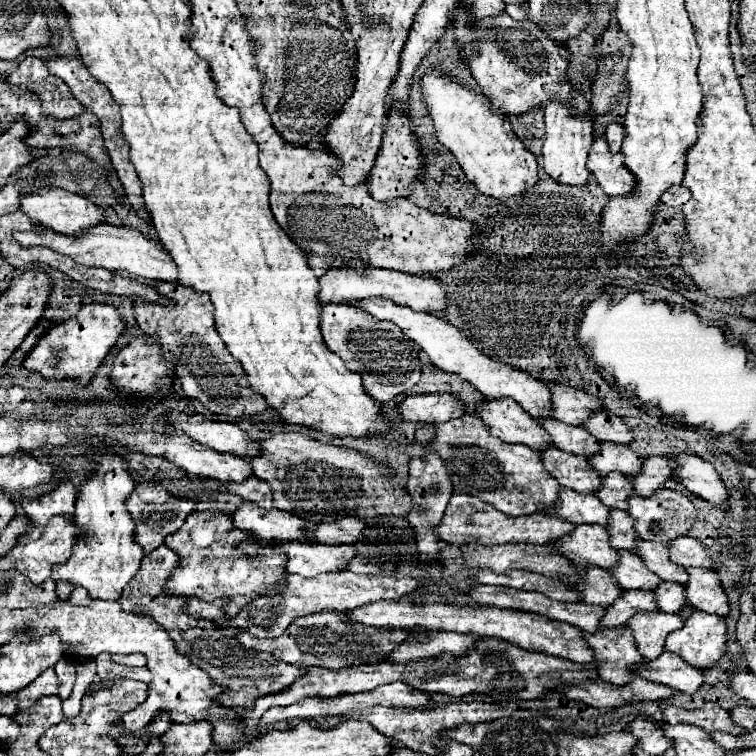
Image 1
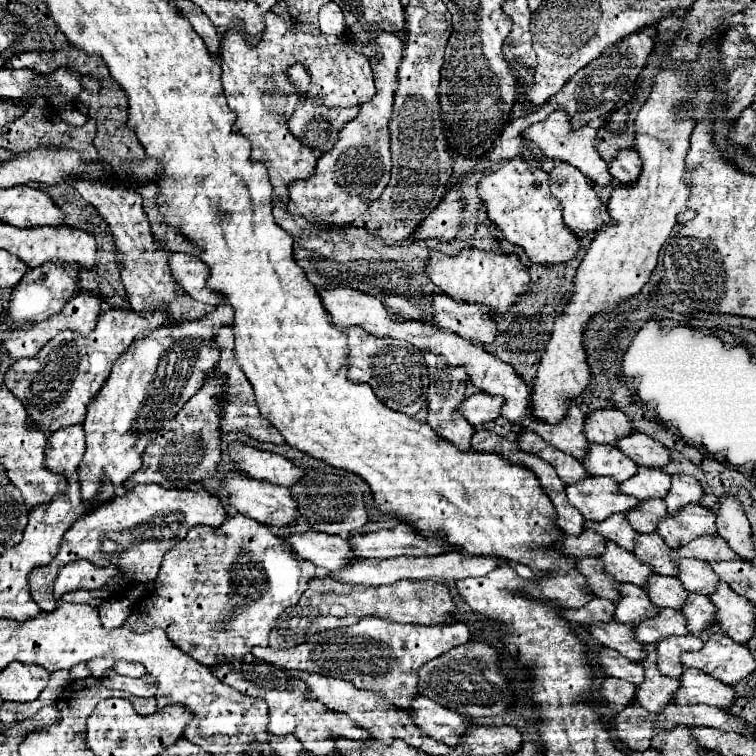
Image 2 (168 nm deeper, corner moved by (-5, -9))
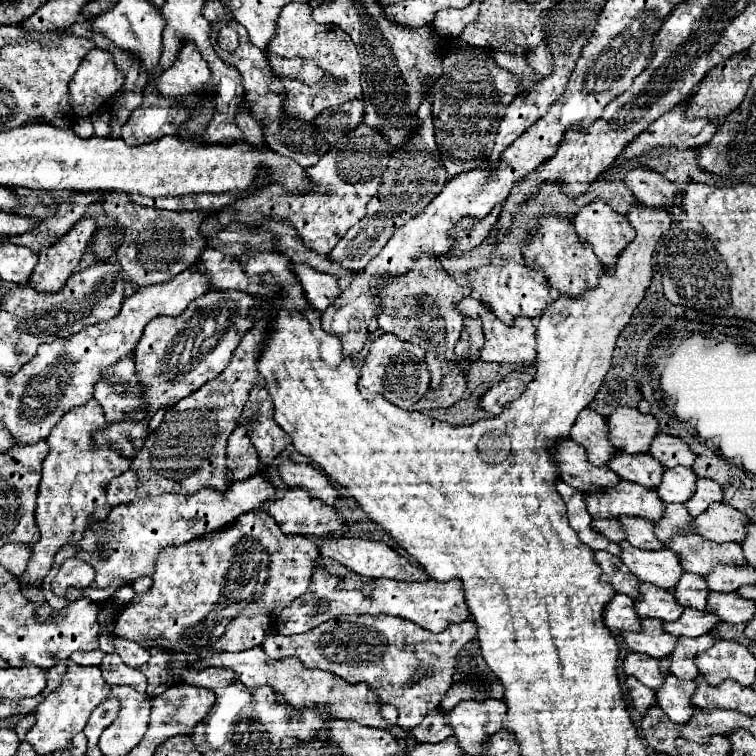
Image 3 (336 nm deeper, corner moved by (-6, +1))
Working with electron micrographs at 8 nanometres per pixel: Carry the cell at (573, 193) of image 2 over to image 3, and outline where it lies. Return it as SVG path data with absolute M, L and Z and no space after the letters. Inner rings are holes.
M598 197L578 209L574 215L574 227L580 241L590 243L596 257L608 267L612 267L626 243L634 239L634 229L628 219Z

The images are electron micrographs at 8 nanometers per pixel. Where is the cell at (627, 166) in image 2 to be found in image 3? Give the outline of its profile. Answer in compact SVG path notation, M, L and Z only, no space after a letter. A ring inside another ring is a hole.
M644 165L632 167L626 173L626 185L636 195L636 199L650 207L672 207L678 203L678 195L682 191L682 185L668 181L664 175L660 175L654 169L648 169Z

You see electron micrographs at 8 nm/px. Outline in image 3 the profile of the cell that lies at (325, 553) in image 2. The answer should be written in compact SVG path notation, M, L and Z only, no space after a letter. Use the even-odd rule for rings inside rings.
M324 537L320 547L320 555L326 559L336 559L336 563L352 569L354 573L360 573L362 577L386 577L386 579L404 579L404 581L426 581L430 579L428 573L420 567L414 567L406 557L398 555L394 549L390 549L382 541L370 541L370 539L348 539L348 537Z

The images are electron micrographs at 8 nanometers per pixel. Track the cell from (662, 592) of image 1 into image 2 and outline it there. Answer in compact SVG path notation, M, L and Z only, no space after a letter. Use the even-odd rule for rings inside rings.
M691 593L687 597L687 603L683 607L683 615L687 617L687 629L693 633L693 635L699 635L701 631L713 627L717 623L715 619L715 603L711 603L709 597L705 595L695 595Z

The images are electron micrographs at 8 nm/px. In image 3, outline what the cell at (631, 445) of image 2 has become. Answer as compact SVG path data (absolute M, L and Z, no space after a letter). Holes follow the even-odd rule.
M656 433L656 437L652 437L652 449L648 449L648 453L656 457L656 461L660 461L664 467L692 467L694 463L694 453L690 447L682 439L664 433Z

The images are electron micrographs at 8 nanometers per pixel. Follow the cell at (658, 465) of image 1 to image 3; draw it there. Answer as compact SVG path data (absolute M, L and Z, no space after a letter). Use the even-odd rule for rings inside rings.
M698 477L698 481L696 481L696 493L684 503L684 507L688 509L688 513L692 517L696 517L698 513L702 513L714 501L722 501L722 489L720 489L720 485L716 481L712 481L712 479Z

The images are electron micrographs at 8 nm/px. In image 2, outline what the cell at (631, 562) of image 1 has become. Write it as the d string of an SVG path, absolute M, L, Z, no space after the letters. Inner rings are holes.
M653 575L645 587L647 595L657 607L671 607L675 611L683 609L683 603L687 601L689 591L679 583L677 577L663 577L663 575Z

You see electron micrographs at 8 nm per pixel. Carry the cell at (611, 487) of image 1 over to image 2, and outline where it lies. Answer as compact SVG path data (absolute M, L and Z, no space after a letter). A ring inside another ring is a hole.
M649 499L641 501L643 507L639 511L631 511L631 515L625 515L631 527L639 533L655 533L657 523L667 517L667 505L661 499Z

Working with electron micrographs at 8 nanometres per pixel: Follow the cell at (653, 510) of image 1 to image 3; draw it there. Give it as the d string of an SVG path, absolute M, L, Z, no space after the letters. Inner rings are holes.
M720 501L720 503L712 503L704 513L692 519L690 533L716 543L724 543L724 541L740 543L746 533L746 523L748 517L744 513Z

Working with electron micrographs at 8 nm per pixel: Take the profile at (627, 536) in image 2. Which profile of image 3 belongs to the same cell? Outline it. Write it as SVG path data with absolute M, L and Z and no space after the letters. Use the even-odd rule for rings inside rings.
M620 517L618 521L620 521L622 529L624 529L626 541L632 547L648 549L648 551L662 549L662 541L658 541L654 537L654 529L652 529L650 521L644 521L642 517Z

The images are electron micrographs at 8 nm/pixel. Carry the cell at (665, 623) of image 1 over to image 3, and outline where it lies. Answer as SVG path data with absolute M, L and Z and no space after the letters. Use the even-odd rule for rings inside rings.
M706 633L704 637L678 637L676 641L676 649L670 655L670 673L676 675L678 679L694 679L698 675L698 669L694 665L694 657L706 649L710 649L710 645L714 645L714 635Z

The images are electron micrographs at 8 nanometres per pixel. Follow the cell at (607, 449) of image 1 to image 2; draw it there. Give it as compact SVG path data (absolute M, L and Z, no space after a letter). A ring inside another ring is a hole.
M639 467L639 475L635 475L635 479L627 479L627 483L621 483L621 487L627 491L627 495L635 495L639 501L665 499L671 489L671 475L661 469Z

